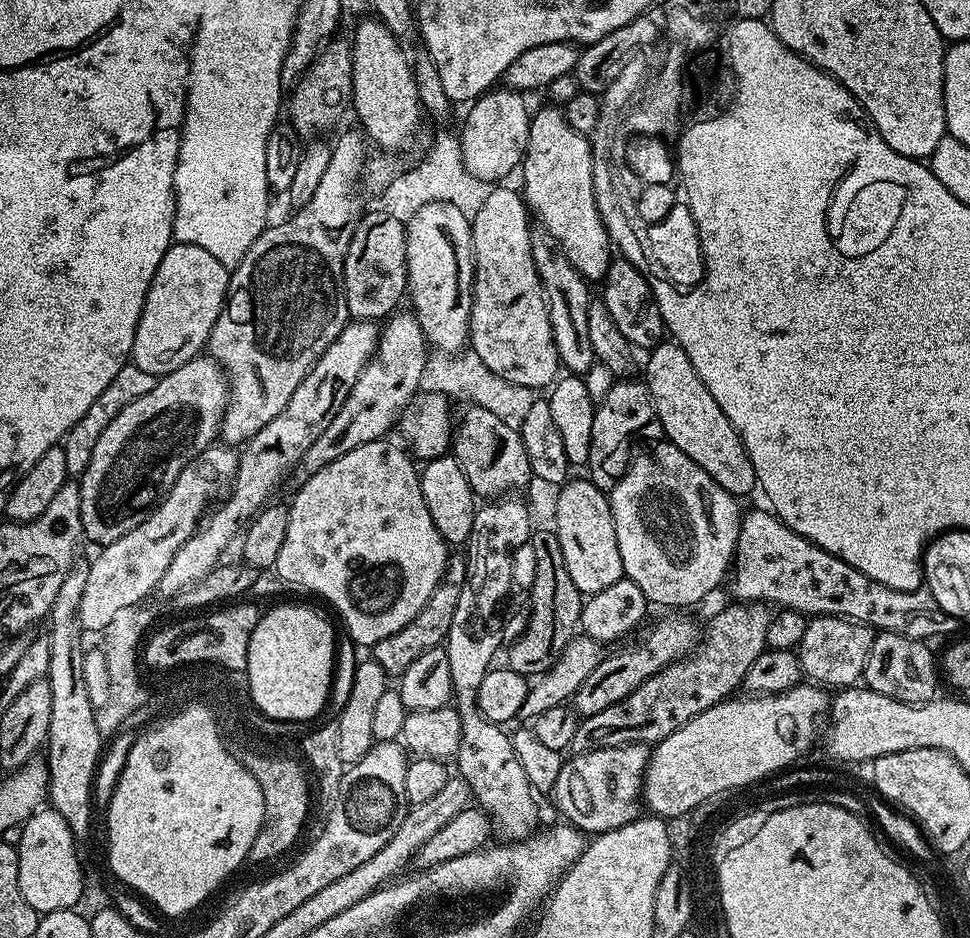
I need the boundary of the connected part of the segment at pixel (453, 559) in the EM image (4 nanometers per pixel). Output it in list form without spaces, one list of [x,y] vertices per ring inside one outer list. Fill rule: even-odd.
[[[449,555],[444,578],[434,590],[434,594],[430,594],[428,604],[422,606],[420,613],[410,622],[406,622],[402,630],[390,634],[390,638],[382,638],[382,642],[371,645],[371,659],[378,661],[389,678],[398,678],[421,654],[426,654],[426,650],[434,650],[447,641],[450,622],[454,622],[454,610],[458,610],[458,597],[462,595],[462,586],[467,575],[467,559],[463,555]]]

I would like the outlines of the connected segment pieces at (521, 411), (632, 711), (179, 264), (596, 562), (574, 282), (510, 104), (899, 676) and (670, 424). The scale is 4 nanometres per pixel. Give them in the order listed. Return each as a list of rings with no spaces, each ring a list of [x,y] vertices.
[[[471,350],[464,353],[447,356],[445,353],[431,353],[422,372],[420,390],[430,393],[442,393],[454,399],[462,398],[464,402],[474,403],[490,410],[492,414],[501,418],[506,426],[519,429],[526,418],[527,411],[531,409],[538,398],[537,391],[533,388],[518,386],[516,383],[506,381],[492,370]]]
[[[732,602],[729,608],[724,608],[708,624],[708,629],[703,629],[702,635],[696,641],[695,648],[684,657],[666,666],[658,674],[654,674],[634,690],[634,694],[627,696],[621,704],[606,706],[606,710],[598,710],[598,714],[583,717],[577,723],[576,733],[572,739],[571,751],[579,754],[588,752],[591,748],[613,748],[623,744],[647,744],[655,746],[661,740],[674,734],[686,722],[693,720],[698,714],[710,710],[716,704],[729,699],[737,687],[743,685],[750,666],[754,666],[756,659],[768,648],[766,630],[770,627],[773,613],[769,605],[755,602]]]
[[[173,242],[166,250],[166,254],[162,254],[158,270],[154,270],[154,278],[150,282],[150,290],[142,306],[142,318],[138,318],[138,330],[134,334],[131,363],[146,370],[146,374],[159,378],[178,370],[178,366],[186,366],[186,362],[201,355],[214,330],[214,322],[218,322],[218,314],[222,314],[224,309],[224,299],[228,297],[229,275],[229,268],[222,266],[218,258],[202,250],[202,246]]]
[[[569,479],[555,493],[555,534],[562,545],[562,558],[566,558],[570,579],[581,594],[589,597],[598,594],[598,590],[606,590],[606,586],[614,586],[614,582],[625,579],[625,575],[614,534],[611,499],[591,479],[583,479]]]
[[[539,226],[532,229],[532,257],[538,270],[538,278],[544,287],[544,301],[548,304],[552,337],[560,363],[569,373],[583,374],[590,370],[592,364],[597,363],[594,346],[590,346],[590,333],[586,327],[590,299],[589,281],[580,276],[578,270],[574,270],[574,266],[570,266],[566,254],[562,254],[555,238]]]
[[[496,86],[479,96],[471,105],[472,108],[464,116],[464,125],[458,131],[460,150],[462,152],[462,162],[474,178],[489,182],[500,182],[503,176],[508,176],[512,171],[521,167],[526,150],[526,142],[530,138],[530,107],[523,95],[512,91],[507,86]]]
[[[893,632],[873,635],[870,654],[864,667],[863,683],[878,694],[886,694],[886,698],[907,704],[924,704],[928,700],[937,699],[938,660],[932,657],[928,647],[925,641],[911,640]]]
[[[661,342],[647,353],[648,365],[644,368],[642,379],[648,386],[652,399],[652,411],[655,419],[660,420],[660,428],[665,432],[667,443],[673,444],[686,458],[690,458],[722,490],[726,490],[737,498],[748,496],[757,491],[754,466],[746,454],[744,444],[740,440],[737,428],[730,426],[730,416],[722,414],[722,406],[714,402],[714,394],[706,390],[702,378],[690,366],[690,358],[686,358],[686,350],[682,350],[675,342]]]

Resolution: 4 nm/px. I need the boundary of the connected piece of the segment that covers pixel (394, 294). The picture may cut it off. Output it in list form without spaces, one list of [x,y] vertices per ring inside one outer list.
[[[377,210],[377,212],[365,211],[361,215],[358,226],[354,230],[354,238],[350,238],[350,250],[346,250],[346,262],[344,263],[344,297],[348,303],[348,315],[352,320],[371,320],[373,322],[383,321],[392,316],[401,307],[400,299],[405,299],[408,291],[408,271],[406,270],[406,224],[396,216],[391,216],[389,212]]]

